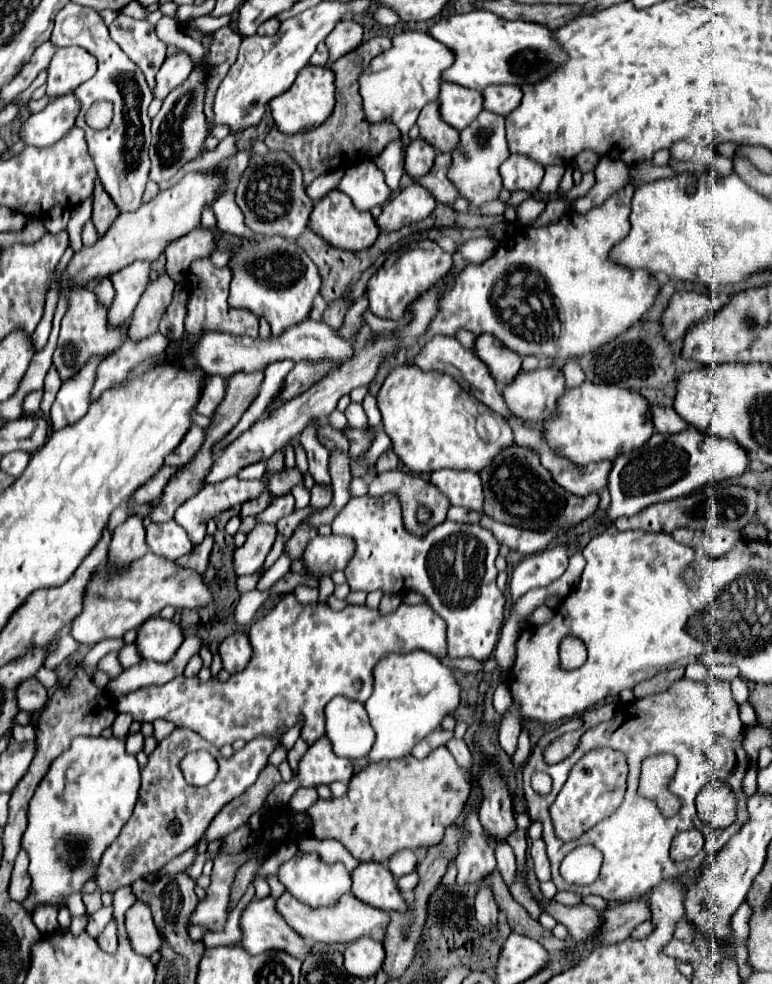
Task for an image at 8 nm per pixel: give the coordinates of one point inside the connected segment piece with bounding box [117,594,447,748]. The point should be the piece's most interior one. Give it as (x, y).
(304, 656)

